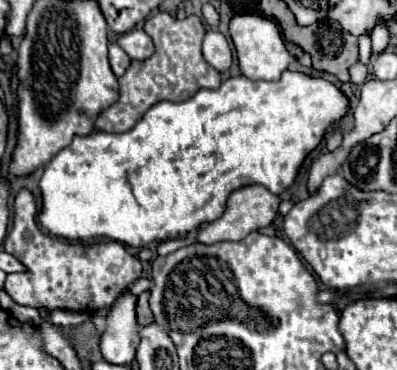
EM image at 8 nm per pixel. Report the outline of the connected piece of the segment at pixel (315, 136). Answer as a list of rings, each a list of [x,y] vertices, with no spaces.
[[[285,70],[281,74],[281,78],[275,80],[275,82],[265,82],[265,80],[255,82],[255,80],[239,74],[239,76],[227,78],[217,90],[199,90],[195,96],[191,96],[185,102],[159,102],[153,108],[149,108],[147,114],[143,116],[143,120],[137,122],[127,132],[107,134],[107,132],[95,130],[87,136],[75,136],[73,142],[67,148],[63,148],[47,164],[47,168],[41,176],[39,188],[41,188],[41,194],[43,194],[43,210],[41,210],[39,220],[51,234],[67,238],[67,240],[87,242],[91,238],[103,236],[103,238],[111,238],[111,240],[141,248],[141,246],[147,246],[149,242],[163,242],[163,240],[171,240],[171,238],[183,238],[189,230],[197,228],[201,222],[213,222],[213,220],[221,218],[223,212],[227,210],[229,194],[237,188],[243,188],[243,186],[249,186],[249,184],[261,184],[273,194],[281,194],[285,188],[289,188],[295,182],[295,178],[299,174],[299,168],[301,168],[303,160],[307,158],[307,154],[321,144],[327,128],[339,124],[341,118],[347,116],[347,110],[349,110],[349,98],[335,84],[331,84],[325,78],[317,78],[317,76],[303,74],[303,72],[293,72],[293,70]]]

